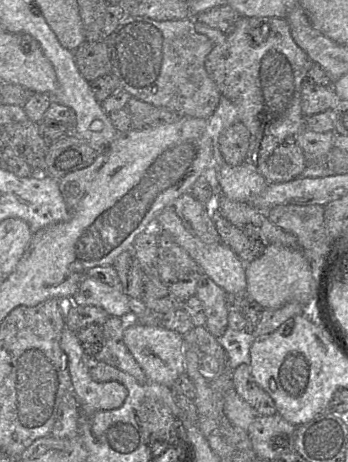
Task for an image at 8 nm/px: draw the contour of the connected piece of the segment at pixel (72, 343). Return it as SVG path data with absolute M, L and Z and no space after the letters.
M66 325L60 346L66 354L72 392L77 398L80 413L93 414L121 407L128 395L126 387L118 381L96 382L91 378L89 370L92 359L82 348L76 332L66 328Z

